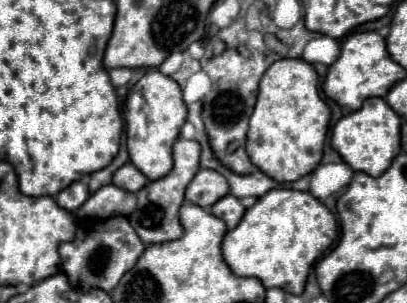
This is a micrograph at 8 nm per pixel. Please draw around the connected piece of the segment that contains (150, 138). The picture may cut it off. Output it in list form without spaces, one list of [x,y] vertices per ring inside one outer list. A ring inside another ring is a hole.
[[[159,70],[147,72],[131,90],[125,102],[127,150],[129,160],[149,178],[159,180],[173,168],[171,146],[179,138],[179,130],[187,120],[187,106],[181,98],[179,84]]]

